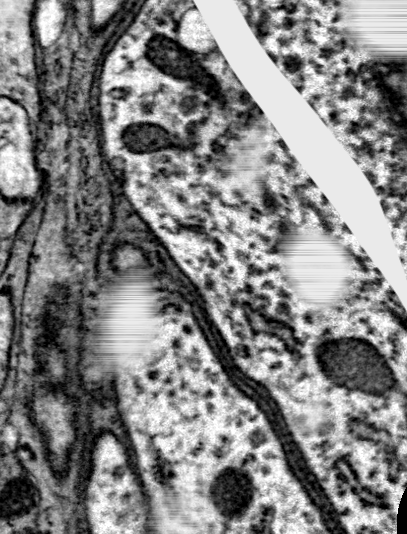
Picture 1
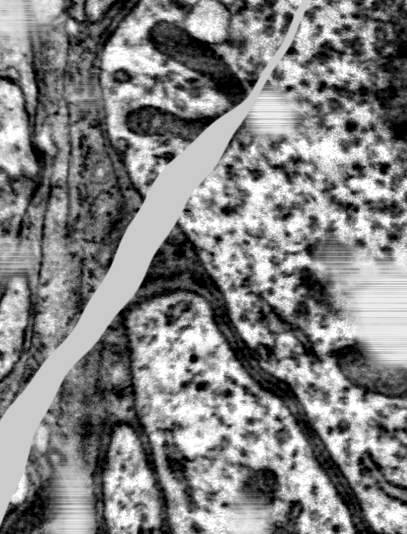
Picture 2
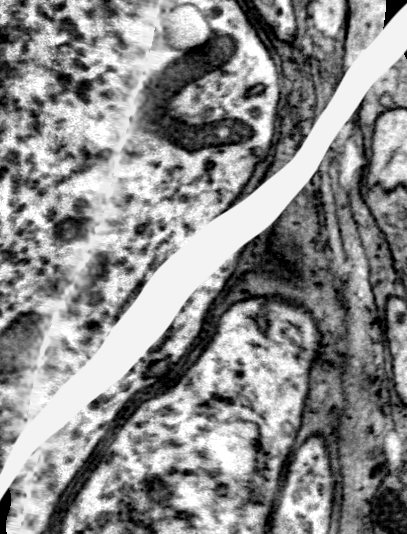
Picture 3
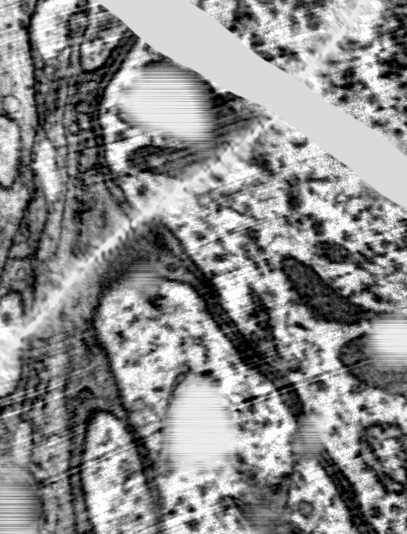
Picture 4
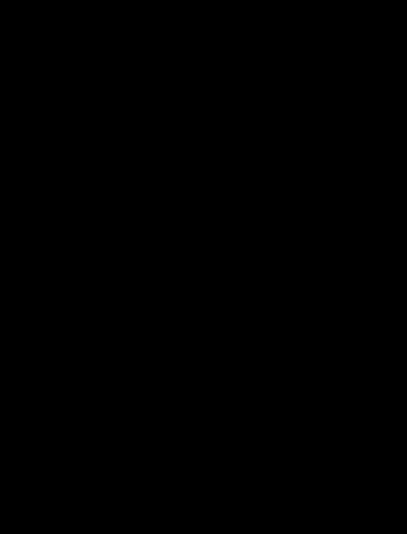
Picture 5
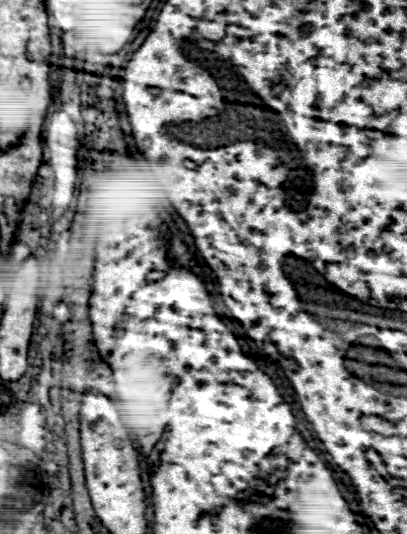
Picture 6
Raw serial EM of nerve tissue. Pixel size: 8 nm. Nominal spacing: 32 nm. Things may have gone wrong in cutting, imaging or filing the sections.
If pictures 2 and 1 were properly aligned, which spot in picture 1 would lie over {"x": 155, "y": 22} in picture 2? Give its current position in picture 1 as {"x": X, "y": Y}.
{"x": 152, "y": 37}

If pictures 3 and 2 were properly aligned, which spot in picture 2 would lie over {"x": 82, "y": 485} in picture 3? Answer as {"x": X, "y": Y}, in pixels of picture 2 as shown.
{"x": 333, "y": 479}

